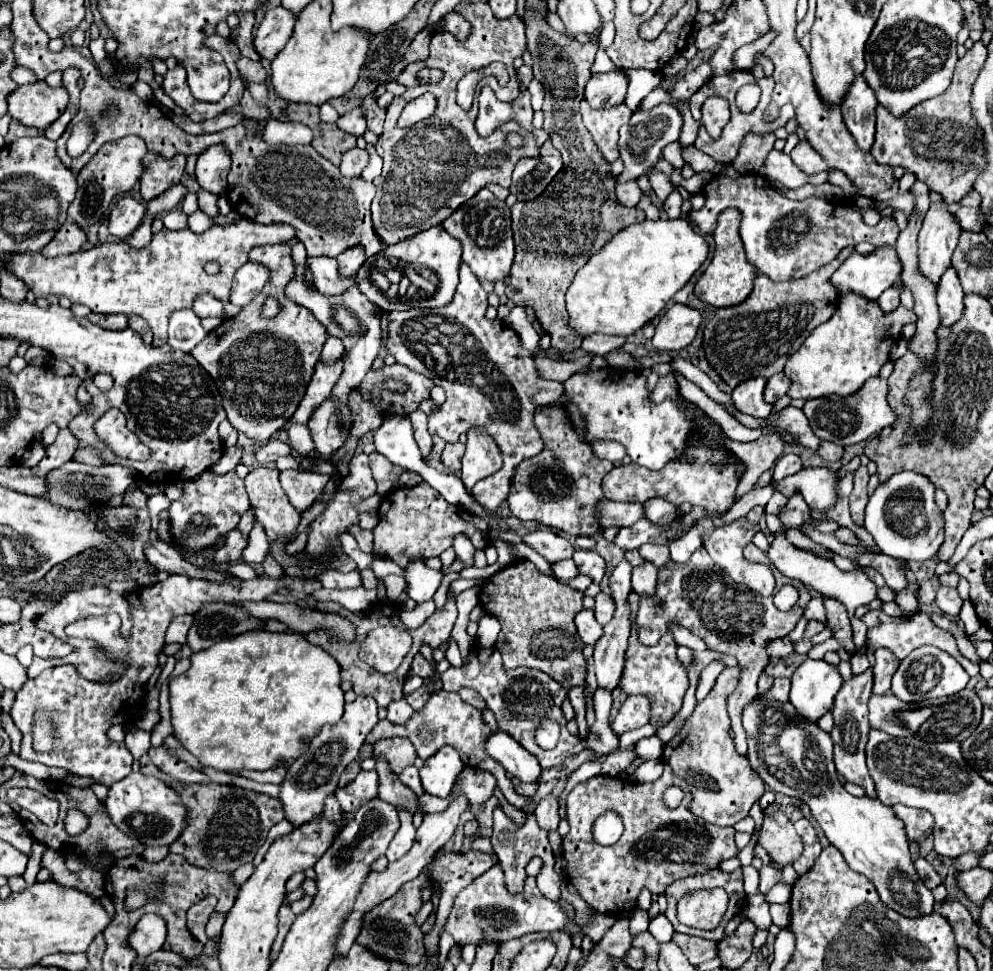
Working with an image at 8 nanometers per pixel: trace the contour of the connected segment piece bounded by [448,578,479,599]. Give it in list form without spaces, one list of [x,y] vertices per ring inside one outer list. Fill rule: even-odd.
[[[457,579],[451,583],[448,596],[454,599],[456,595],[460,594],[462,591],[474,587],[478,581],[479,579]]]

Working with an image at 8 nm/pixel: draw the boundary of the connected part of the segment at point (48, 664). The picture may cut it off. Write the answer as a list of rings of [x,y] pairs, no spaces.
[[[34,657],[32,665],[28,667],[28,677],[30,679],[36,679],[44,669],[52,669],[52,667],[62,665],[62,663],[68,663],[68,657],[64,657],[64,659],[42,659],[42,657]]]

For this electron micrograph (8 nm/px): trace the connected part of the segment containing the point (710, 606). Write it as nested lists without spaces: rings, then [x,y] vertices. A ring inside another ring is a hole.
[[[700,547],[686,563],[676,563],[668,561],[664,567],[658,569],[658,585],[654,597],[644,595],[638,601],[638,613],[636,613],[636,629],[638,637],[644,645],[654,645],[660,641],[660,637],[668,631],[670,623],[676,623],[680,627],[686,627],[690,633],[702,637],[708,645],[708,649],[722,651],[728,655],[734,655],[738,659],[738,665],[744,667],[744,673],[740,677],[740,685],[736,691],[728,697],[728,715],[732,719],[732,731],[734,731],[734,745],[740,755],[746,755],[748,745],[746,745],[746,733],[740,721],[740,713],[744,707],[748,707],[752,701],[758,699],[758,675],[764,671],[768,665],[768,655],[764,651],[764,645],[772,639],[788,635],[798,619],[804,613],[804,607],[812,599],[808,589],[800,581],[792,581],[786,575],[782,575],[778,569],[774,569],[776,575],[776,587],[784,585],[794,585],[800,593],[800,599],[796,601],[794,609],[780,611],[772,597],[740,597],[740,589],[736,589],[736,583],[714,565],[714,561],[708,557],[708,551]],[[664,601],[666,607],[658,611],[656,603]]]

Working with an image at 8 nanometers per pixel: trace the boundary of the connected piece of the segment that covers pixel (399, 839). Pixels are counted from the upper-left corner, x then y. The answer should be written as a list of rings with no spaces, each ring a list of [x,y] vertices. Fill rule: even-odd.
[[[400,809],[400,821],[402,821],[402,827],[400,827],[400,831],[394,835],[394,839],[390,841],[390,847],[388,847],[388,851],[386,851],[388,861],[398,861],[400,857],[404,857],[404,855],[410,851],[412,843],[414,843],[414,833],[416,833],[416,829],[414,829],[414,825],[412,825],[412,815]]]

